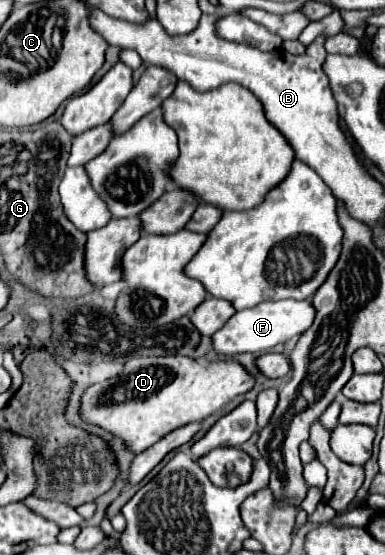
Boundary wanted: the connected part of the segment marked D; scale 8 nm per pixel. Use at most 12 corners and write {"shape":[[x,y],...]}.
{"shape":[[130,358],[80,416],[140,454],[254,378],[234,360]]}

